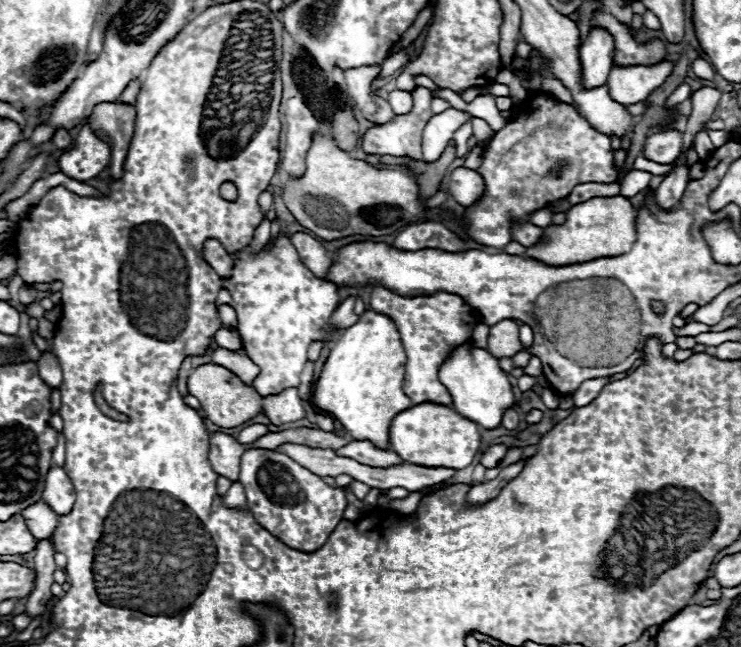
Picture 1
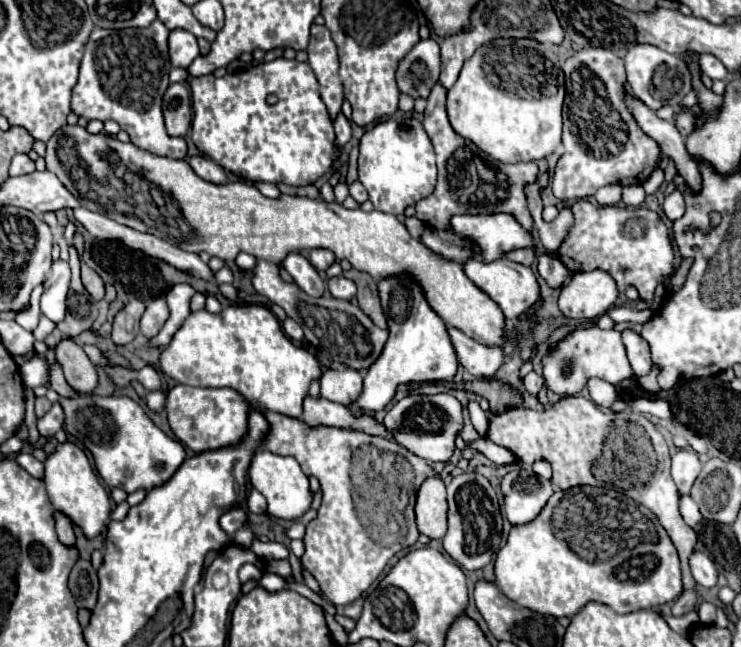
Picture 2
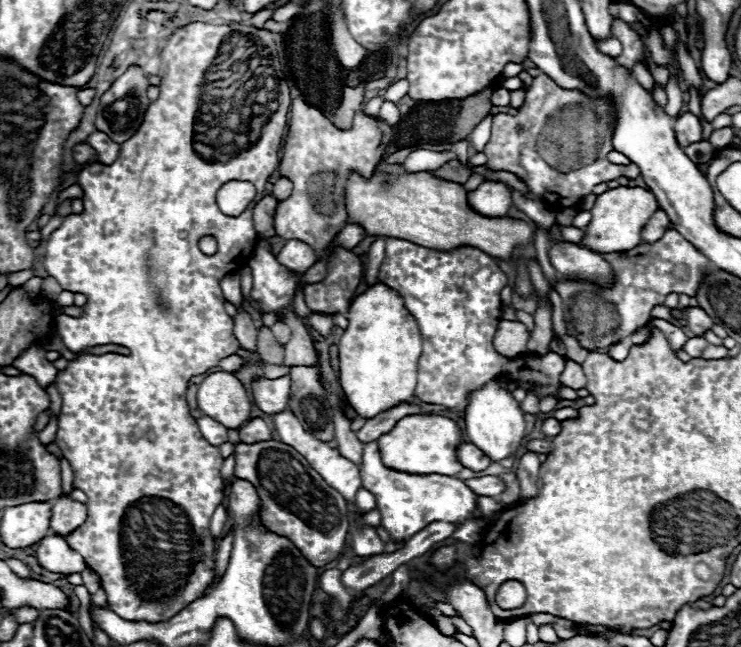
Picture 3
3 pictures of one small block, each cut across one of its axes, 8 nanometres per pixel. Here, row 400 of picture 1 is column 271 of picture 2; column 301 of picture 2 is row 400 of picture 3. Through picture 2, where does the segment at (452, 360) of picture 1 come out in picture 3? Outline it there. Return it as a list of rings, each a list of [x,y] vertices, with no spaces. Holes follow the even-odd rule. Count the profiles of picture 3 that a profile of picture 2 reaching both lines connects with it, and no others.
[[[494,378],[486,382],[482,388],[470,392],[466,414],[464,414],[466,438],[474,446],[484,450],[492,458],[492,462],[498,462],[506,458],[508,454],[518,452],[518,448],[524,442],[524,434],[526,434],[526,422],[524,422],[520,404],[514,400],[514,396],[506,388],[502,388],[502,382],[504,382],[502,378]]]

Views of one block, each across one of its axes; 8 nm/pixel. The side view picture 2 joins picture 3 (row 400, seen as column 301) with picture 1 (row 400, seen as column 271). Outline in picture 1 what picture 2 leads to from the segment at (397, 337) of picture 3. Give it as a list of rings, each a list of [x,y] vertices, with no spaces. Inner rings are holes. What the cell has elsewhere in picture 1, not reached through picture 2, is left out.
[[[366,310],[364,314],[360,314],[360,320],[354,326],[346,328],[338,342],[332,346],[330,356],[324,362],[324,368],[312,386],[312,404],[318,410],[330,414],[334,420],[338,420],[352,440],[372,440],[372,444],[376,444],[378,448],[392,450],[390,422],[396,414],[412,406],[410,398],[402,392],[404,364],[406,352],[402,348],[396,324],[388,316],[382,316],[374,310]]]

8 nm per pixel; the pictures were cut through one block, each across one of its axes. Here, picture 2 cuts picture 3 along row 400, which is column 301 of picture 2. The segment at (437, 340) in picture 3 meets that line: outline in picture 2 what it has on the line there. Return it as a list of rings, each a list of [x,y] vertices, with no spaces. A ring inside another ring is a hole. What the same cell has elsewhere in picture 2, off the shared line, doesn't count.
[[[266,412],[270,422],[270,432],[264,440],[264,448],[272,454],[292,456],[302,466],[306,476],[316,476],[322,486],[322,506],[318,516],[308,524],[304,544],[306,552],[302,564],[318,580],[324,596],[334,606],[344,606],[362,596],[362,592],[382,574],[386,562],[398,552],[398,546],[382,548],[374,544],[358,520],[354,506],[354,480],[350,476],[352,452],[370,442],[368,434],[344,428],[306,428],[302,420],[294,420],[276,412]]]

